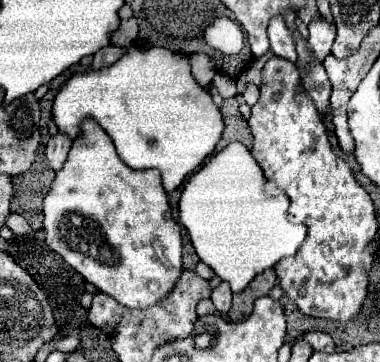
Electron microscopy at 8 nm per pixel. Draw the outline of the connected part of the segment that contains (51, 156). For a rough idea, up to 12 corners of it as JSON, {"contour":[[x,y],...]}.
{"contour":[[62,132],[46,144],[46,160],[54,172],[64,166],[72,140]]}

